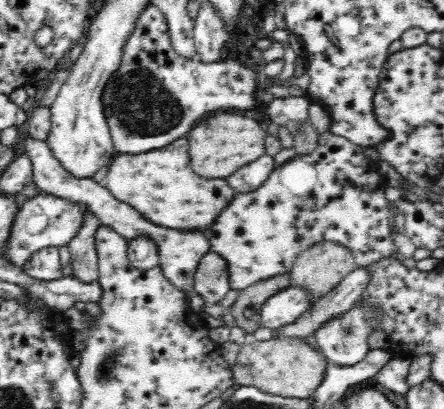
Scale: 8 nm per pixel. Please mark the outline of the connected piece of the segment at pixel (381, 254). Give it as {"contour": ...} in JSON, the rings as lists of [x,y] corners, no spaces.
{"contour":[[[332,132],[318,134],[318,144],[312,152],[276,165],[257,190],[235,195],[206,232],[210,251],[222,255],[228,263],[232,290],[241,291],[261,280],[289,273],[301,252],[322,242],[346,247],[358,267],[366,267],[404,251],[402,245],[391,238],[392,218],[390,203],[385,196],[386,178],[380,176],[377,164],[366,156],[363,148]]]}

